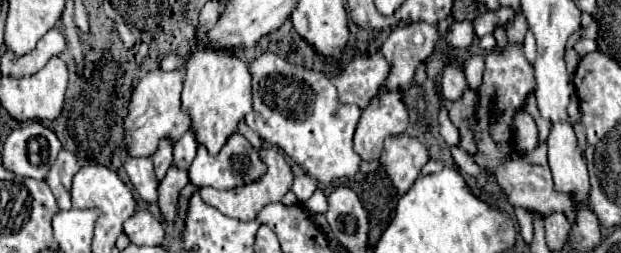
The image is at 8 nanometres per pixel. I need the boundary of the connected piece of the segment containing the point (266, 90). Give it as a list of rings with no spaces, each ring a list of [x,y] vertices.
[[[263,54],[249,64],[253,76],[253,110],[245,116],[245,122],[255,130],[265,142],[279,146],[293,162],[297,162],[309,176],[327,184],[339,178],[353,178],[361,168],[361,156],[353,150],[353,134],[359,122],[361,110],[357,106],[345,106],[337,102],[337,90],[329,78],[321,72],[307,70],[289,64],[277,54]]]

